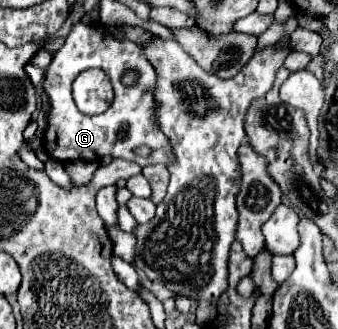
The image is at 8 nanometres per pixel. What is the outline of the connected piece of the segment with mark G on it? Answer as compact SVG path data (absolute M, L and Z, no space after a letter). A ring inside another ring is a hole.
M77 23L71 33L67 35L65 45L53 55L53 63L47 69L43 89L49 97L49 113L47 113L47 127L45 127L45 151L51 159L67 163L67 161L99 161L103 157L121 157L127 161L135 161L137 165L171 165L173 163L173 149L167 135L157 129L157 101L153 97L153 89L157 87L157 75L153 65L143 55L141 45L131 41L115 41L111 33L95 27L95 25L81 25ZM85 69L103 69L111 79L115 99L111 107L101 115L83 115L73 97L71 97L71 83L75 77ZM125 69L139 71L139 83L135 87L123 87L117 77ZM147 145L151 147L149 157L139 157L133 153L135 147Z

